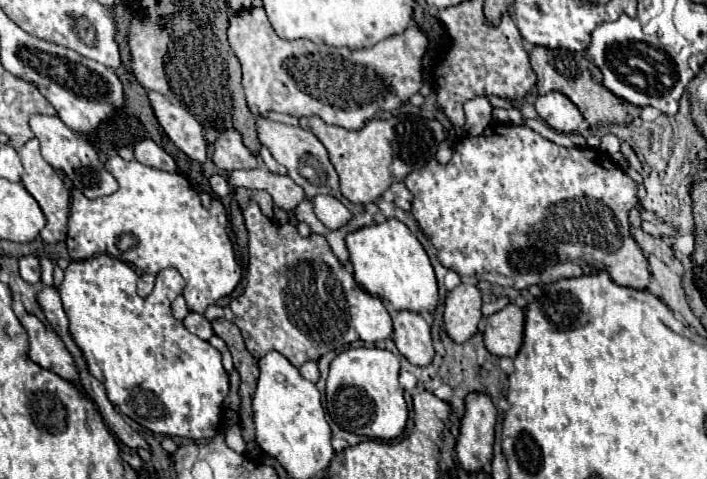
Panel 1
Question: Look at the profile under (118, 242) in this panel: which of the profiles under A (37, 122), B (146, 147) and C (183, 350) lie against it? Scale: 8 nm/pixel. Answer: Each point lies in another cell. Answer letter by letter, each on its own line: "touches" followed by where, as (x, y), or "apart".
A: touches (101, 195)
B: touches (154, 167)
C: touches (103, 254)

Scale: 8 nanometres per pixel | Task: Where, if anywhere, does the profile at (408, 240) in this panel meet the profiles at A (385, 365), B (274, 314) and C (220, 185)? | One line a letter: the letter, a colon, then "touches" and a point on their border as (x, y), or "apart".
A: apart
B: touches (368, 292)
C: apart

